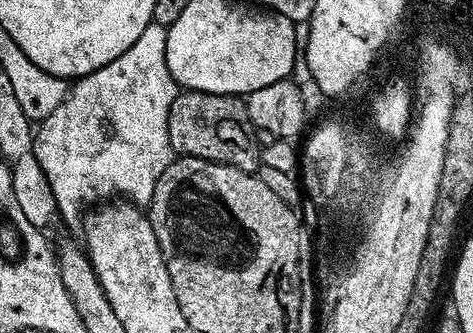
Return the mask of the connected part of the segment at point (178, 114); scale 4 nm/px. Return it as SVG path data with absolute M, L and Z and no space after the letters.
M180 90L169 109L169 141L176 156L192 155L254 172L261 159L261 139L249 121L247 104L238 95Z

